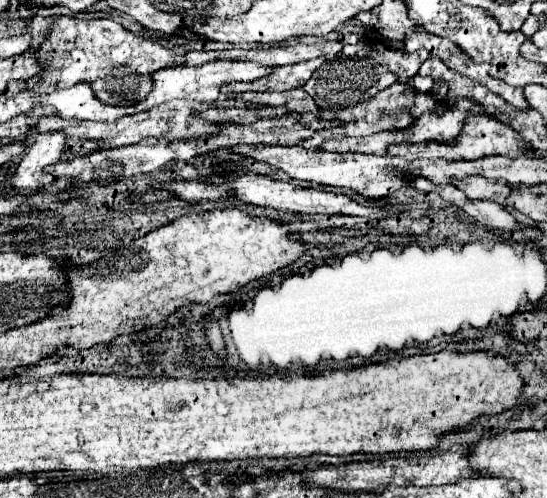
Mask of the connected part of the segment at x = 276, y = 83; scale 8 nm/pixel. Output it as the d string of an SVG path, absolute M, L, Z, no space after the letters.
M326 55L296 63L296 65L284 65L274 67L270 75L254 79L250 83L226 83L222 85L222 93L238 93L238 91L288 91L292 87L302 87L312 73L326 61Z

